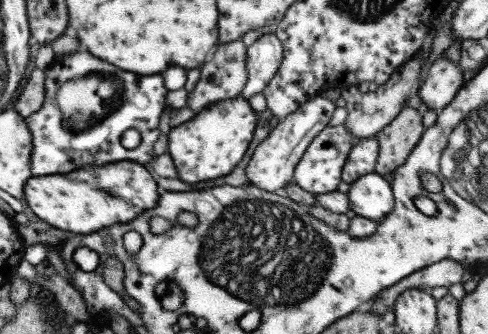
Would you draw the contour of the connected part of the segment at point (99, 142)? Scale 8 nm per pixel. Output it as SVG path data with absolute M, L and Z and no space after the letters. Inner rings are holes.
M79 50L55 55L52 61L44 72L42 105L37 112L24 117L31 136L29 166L33 176L67 174L89 162L93 166L103 166L103 163L126 160L143 165L154 157L153 144L162 136L157 129L159 115L168 109L165 103L168 90L163 88L157 74L121 74L119 68ZM127 128L135 128L141 135L141 141L133 150L121 146L121 135Z

